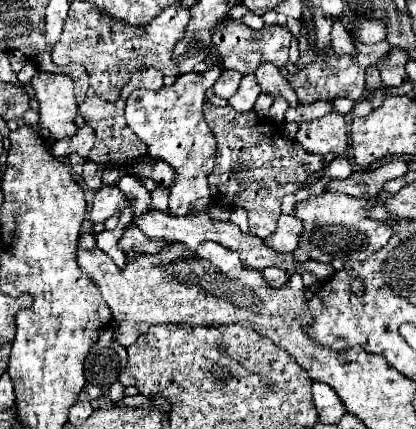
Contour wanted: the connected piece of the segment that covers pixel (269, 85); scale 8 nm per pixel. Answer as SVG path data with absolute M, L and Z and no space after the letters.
M261 64L257 70L255 70L255 76L257 76L257 82L261 86L261 92L263 94L269 94L273 98L281 96L289 102L289 106L293 108L295 104L299 104L297 96L295 96L295 90L291 88L291 84L287 82L287 78L283 76L281 70L277 70L273 64Z

